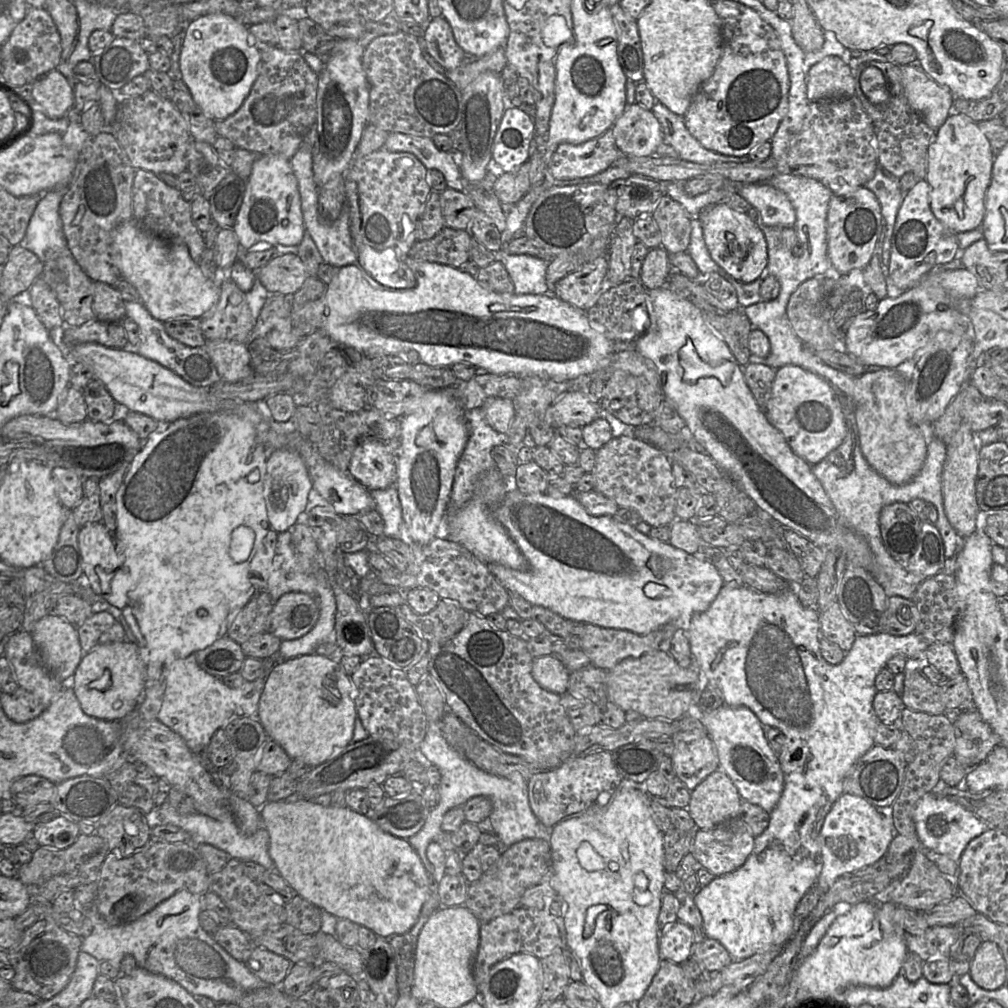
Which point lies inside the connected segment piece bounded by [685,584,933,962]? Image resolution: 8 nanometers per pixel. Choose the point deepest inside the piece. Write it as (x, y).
(761, 651)

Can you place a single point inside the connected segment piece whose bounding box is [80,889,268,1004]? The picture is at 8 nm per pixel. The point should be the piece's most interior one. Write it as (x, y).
(168, 940)

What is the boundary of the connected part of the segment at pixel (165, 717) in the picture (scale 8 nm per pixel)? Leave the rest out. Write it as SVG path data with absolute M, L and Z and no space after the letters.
M195 654L175 659L165 669L166 687L157 719L180 735L192 752L201 754L207 749L213 734L233 718L259 720L259 700L269 674L270 670L267 670L255 683L246 681L239 688L230 688L221 678L204 671L197 664Z

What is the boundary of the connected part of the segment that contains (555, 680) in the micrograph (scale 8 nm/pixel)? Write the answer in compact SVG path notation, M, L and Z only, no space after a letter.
M553 656L534 659L532 676L543 689L563 696L567 692L570 672L565 665Z

